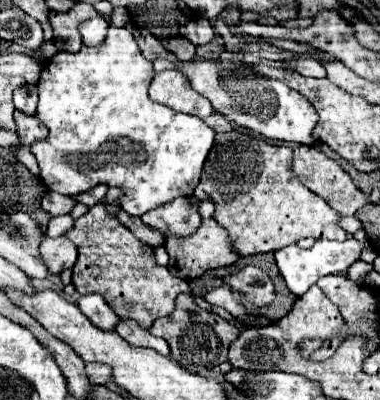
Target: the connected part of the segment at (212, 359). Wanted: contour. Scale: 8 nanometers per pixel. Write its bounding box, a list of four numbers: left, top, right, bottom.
[150,293,240,371]

